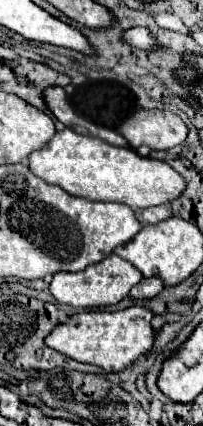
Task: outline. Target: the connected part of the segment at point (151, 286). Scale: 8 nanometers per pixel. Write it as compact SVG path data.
M143 278L135 288L129 292L133 298L153 298L163 290L163 282L159 278Z

